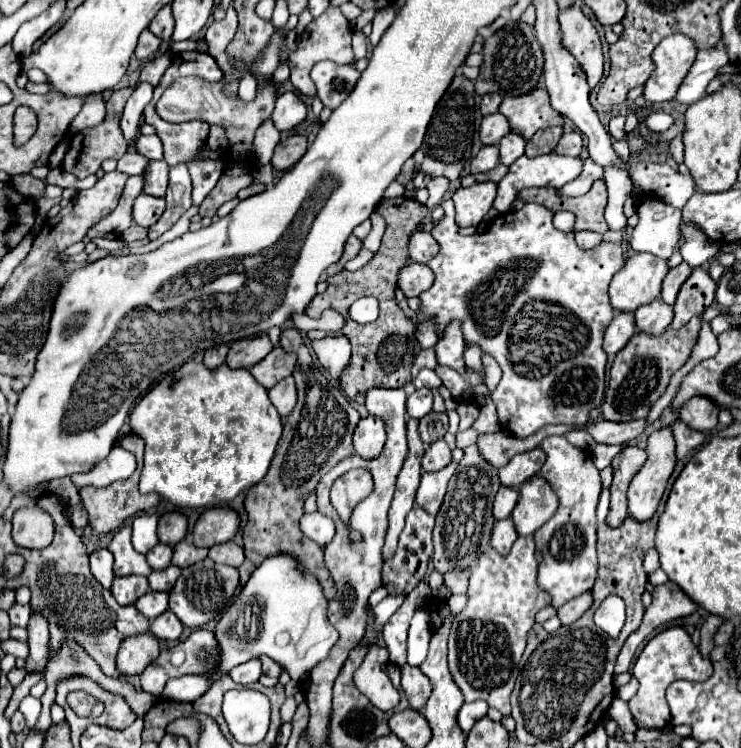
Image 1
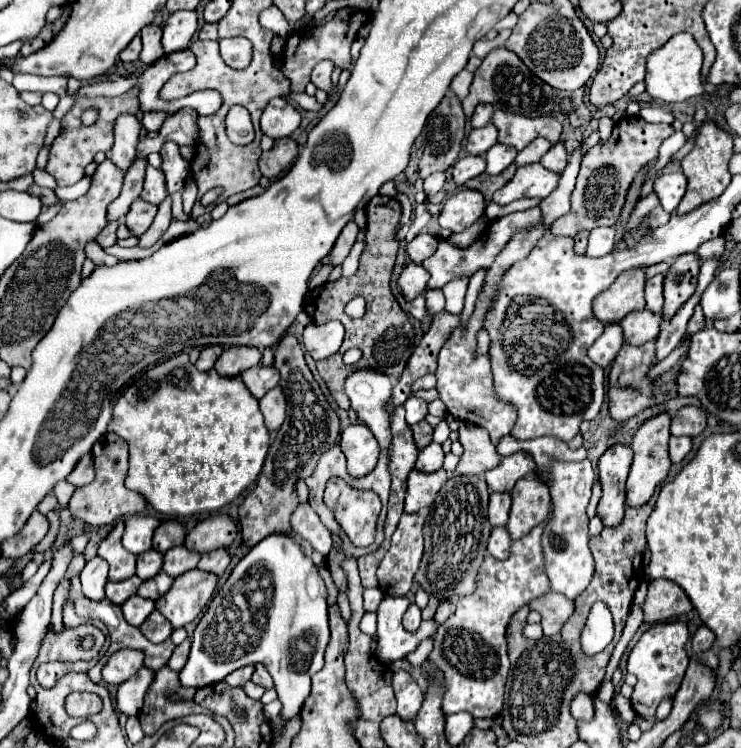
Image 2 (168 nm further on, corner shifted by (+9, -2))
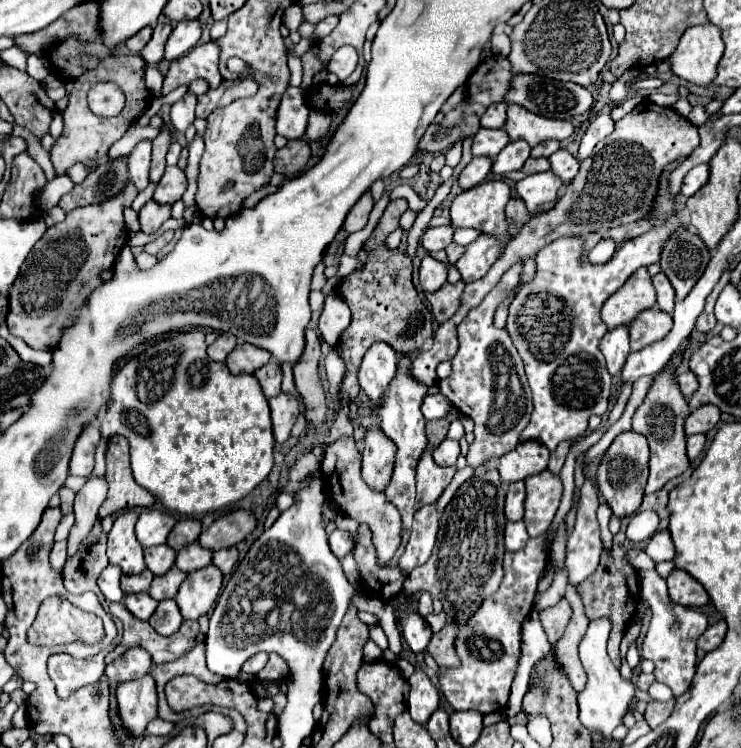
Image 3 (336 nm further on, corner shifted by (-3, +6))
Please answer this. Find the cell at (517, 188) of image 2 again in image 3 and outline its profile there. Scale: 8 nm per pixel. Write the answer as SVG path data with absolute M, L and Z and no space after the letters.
M552 170L532 174L532 176L516 182L516 194L520 198L524 198L530 212L536 210L536 206L540 206L540 204L556 200L560 188L562 188L562 182L560 182L560 178L556 178L556 174L552 174Z

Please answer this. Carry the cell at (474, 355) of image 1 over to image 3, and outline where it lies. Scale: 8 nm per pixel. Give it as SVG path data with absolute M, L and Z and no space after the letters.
M486 180L470 190L458 194L450 206L450 218L454 228L476 228L484 234L492 234L504 246L508 242L508 224L506 224L506 204L510 200L510 186L504 180Z

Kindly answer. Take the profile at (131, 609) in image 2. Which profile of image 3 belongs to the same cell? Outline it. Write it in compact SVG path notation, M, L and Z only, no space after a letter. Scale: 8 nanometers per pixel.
M148 592L130 594L130 596L126 596L124 604L126 604L126 608L128 608L136 618L140 618L140 620L148 620L148 618L154 614L156 606L158 606L158 602L156 602Z

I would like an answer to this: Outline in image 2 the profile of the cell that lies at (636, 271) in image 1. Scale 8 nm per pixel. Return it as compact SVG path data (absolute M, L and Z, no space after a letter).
M644 268L626 270L616 282L596 298L594 316L602 324L620 322L624 316L636 310L644 310Z

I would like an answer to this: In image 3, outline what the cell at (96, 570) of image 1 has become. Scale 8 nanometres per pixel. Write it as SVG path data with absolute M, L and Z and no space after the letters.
M108 564L98 578L98 586L100 586L102 594L106 596L106 600L110 600L110 602L120 602L124 596L120 590L120 576L122 576L120 568Z

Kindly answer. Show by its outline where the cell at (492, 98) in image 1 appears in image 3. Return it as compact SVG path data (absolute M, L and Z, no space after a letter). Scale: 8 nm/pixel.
M498 102L496 106L490 106L484 112L484 116L480 120L480 126L482 128L502 128L504 122L506 122L506 108L508 106L504 102Z

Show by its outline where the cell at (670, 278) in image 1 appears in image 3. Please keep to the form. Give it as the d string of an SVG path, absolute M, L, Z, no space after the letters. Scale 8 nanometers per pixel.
M658 272L654 278L654 288L656 288L656 294L658 294L658 308L664 310L664 312L672 312L674 308L674 290L672 290L672 284L670 280L666 278L664 272Z

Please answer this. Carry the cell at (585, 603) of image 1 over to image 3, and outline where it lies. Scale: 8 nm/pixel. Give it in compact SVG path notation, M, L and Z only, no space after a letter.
M562 598L556 606L540 612L540 622L542 622L542 626L544 626L546 634L548 634L550 644L556 644L562 638L570 616L572 616L572 608L570 608L566 598Z

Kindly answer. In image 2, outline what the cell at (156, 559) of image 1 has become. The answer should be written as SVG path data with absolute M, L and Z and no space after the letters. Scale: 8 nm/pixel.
M148 550L136 558L136 576L142 580L154 578L162 568L162 554L156 550Z

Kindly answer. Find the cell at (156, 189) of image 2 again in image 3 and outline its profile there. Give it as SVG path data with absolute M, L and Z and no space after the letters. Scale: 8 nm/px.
M166 166L166 172L154 190L154 200L158 204L174 204L176 200L182 198L184 190L186 190L184 170L180 170L178 166Z

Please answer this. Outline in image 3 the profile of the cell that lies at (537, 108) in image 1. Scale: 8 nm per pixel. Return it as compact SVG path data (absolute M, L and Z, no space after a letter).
M518 104L508 106L508 118L506 118L504 130L508 132L510 140L526 140L530 146L536 146L538 142L544 142L550 138L556 138L562 142L574 134L574 128L568 120L536 116Z

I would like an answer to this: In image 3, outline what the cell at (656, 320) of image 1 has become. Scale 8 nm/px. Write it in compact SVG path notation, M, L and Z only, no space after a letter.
M648 308L640 312L630 324L632 350L642 350L644 346L662 340L672 330L672 316L660 308Z

